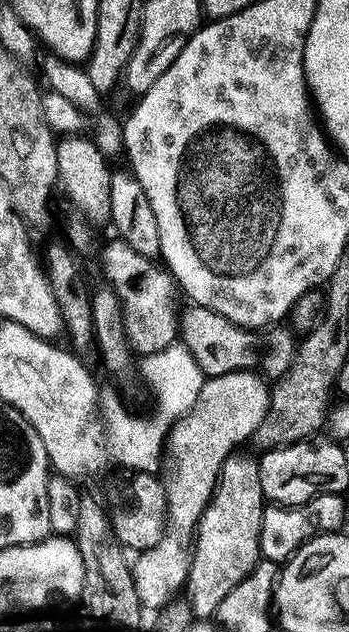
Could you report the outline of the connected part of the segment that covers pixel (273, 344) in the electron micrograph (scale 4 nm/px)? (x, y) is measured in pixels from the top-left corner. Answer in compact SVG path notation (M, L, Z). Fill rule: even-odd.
M193 305L179 317L179 341L195 359L206 378L222 377L232 373L256 373L265 379L280 379L291 371L297 361L299 341L288 328L274 327L264 331L240 329L202 305Z

